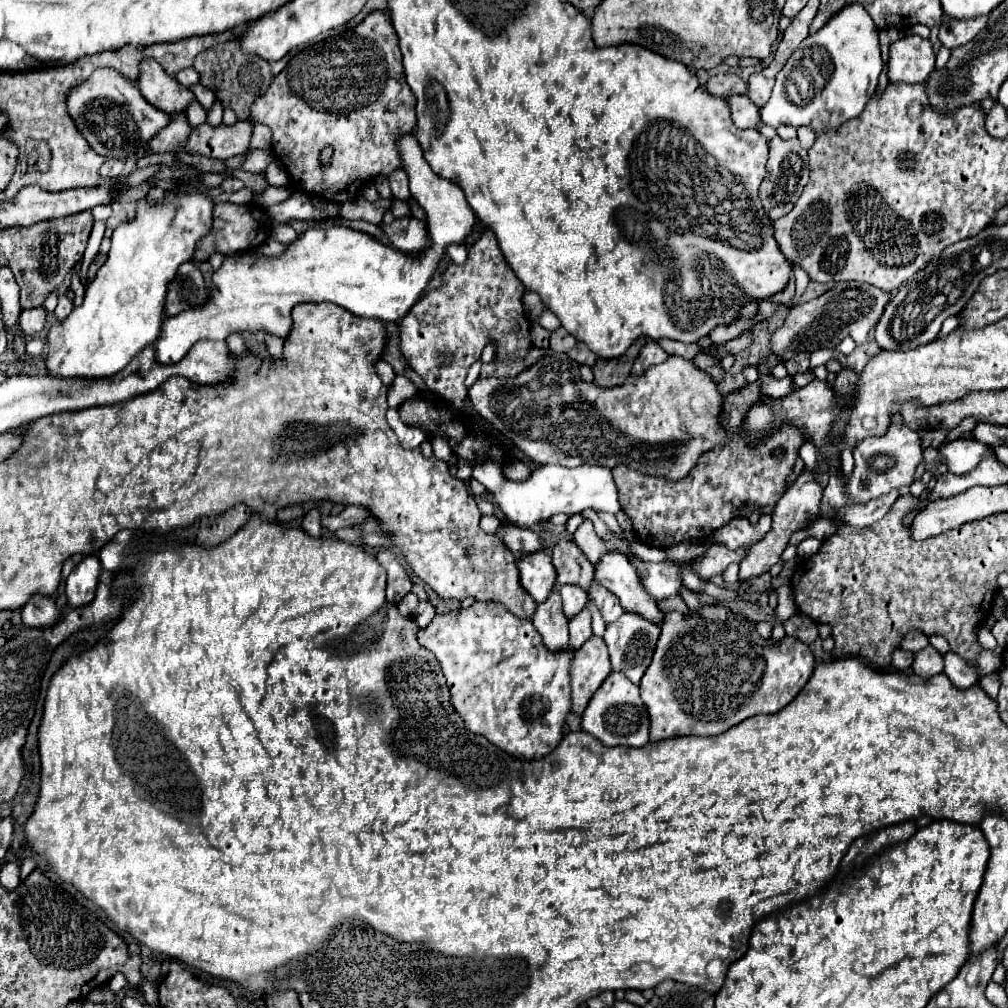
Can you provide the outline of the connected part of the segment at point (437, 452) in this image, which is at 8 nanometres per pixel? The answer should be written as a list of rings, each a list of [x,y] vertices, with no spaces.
[[[442,437],[432,439],[432,453],[434,453],[434,457],[438,457],[440,461],[446,463],[448,463],[448,461],[450,461],[450,457],[452,457],[452,451],[450,451],[448,443],[446,443]]]

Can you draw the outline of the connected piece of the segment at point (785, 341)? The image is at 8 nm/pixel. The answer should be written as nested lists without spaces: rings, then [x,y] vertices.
[[[838,281],[824,295],[792,307],[784,325],[772,335],[772,351],[780,355],[782,361],[788,361],[794,351],[816,351],[826,347],[836,347],[844,337],[852,337],[856,345],[866,343],[870,329],[876,327],[882,311],[890,301],[890,293],[872,287],[870,283],[858,281]]]

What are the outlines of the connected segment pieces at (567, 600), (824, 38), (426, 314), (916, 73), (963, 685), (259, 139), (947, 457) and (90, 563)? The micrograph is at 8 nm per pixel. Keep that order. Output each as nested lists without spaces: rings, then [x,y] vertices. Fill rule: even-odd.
[[[560,587],[560,595],[566,617],[574,617],[578,611],[584,609],[588,601],[588,595],[586,591],[582,591],[582,587]]]
[[[848,5],[842,9],[842,13],[834,15],[818,33],[808,35],[806,41],[798,45],[798,49],[792,53],[788,63],[782,67],[782,71],[776,75],[776,85],[772,91],[770,101],[760,109],[762,123],[770,127],[780,125],[792,125],[792,127],[808,127],[814,133],[826,133],[838,129],[842,123],[856,119],[866,103],[874,97],[878,75],[884,69],[884,61],[880,57],[880,45],[878,45],[878,29],[866,9],[862,5]]]
[[[486,231],[468,251],[464,265],[450,265],[442,275],[444,283],[428,291],[398,323],[398,347],[410,367],[424,379],[438,399],[446,399],[450,407],[462,409],[466,399],[466,373],[474,361],[480,359],[484,345],[494,339],[498,353],[496,359],[526,357],[532,341],[532,323],[524,315],[522,295],[524,285],[506,263],[494,233]],[[438,355],[452,355],[450,365],[440,365]]]
[[[918,35],[904,37],[890,45],[890,59],[888,59],[888,81],[890,83],[924,83],[934,71],[934,51],[928,39]]]
[[[948,651],[948,653],[944,655],[944,661],[946,661],[944,673],[948,675],[948,679],[950,679],[958,689],[968,689],[968,687],[972,687],[972,685],[978,683],[978,679],[980,679],[978,673],[980,673],[980,671],[978,671],[974,665],[966,663],[960,655],[954,655],[952,651]]]
[[[256,123],[252,131],[252,147],[254,149],[268,149],[272,145],[272,133],[266,125]]]
[[[956,439],[940,447],[938,455],[950,473],[966,475],[966,471],[972,471],[982,461],[986,451],[990,451],[990,445],[984,445],[976,439]]]
[[[86,555],[66,579],[66,597],[70,607],[82,607],[94,599],[100,577],[100,563],[96,555]]]

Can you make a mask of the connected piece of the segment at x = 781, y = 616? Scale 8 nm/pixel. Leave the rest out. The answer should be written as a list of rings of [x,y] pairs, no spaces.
[[[782,585],[776,589],[778,593],[778,609],[776,609],[776,619],[782,623],[784,619],[792,617],[796,613],[796,607],[794,607],[794,593],[792,593],[792,587],[790,585]]]

